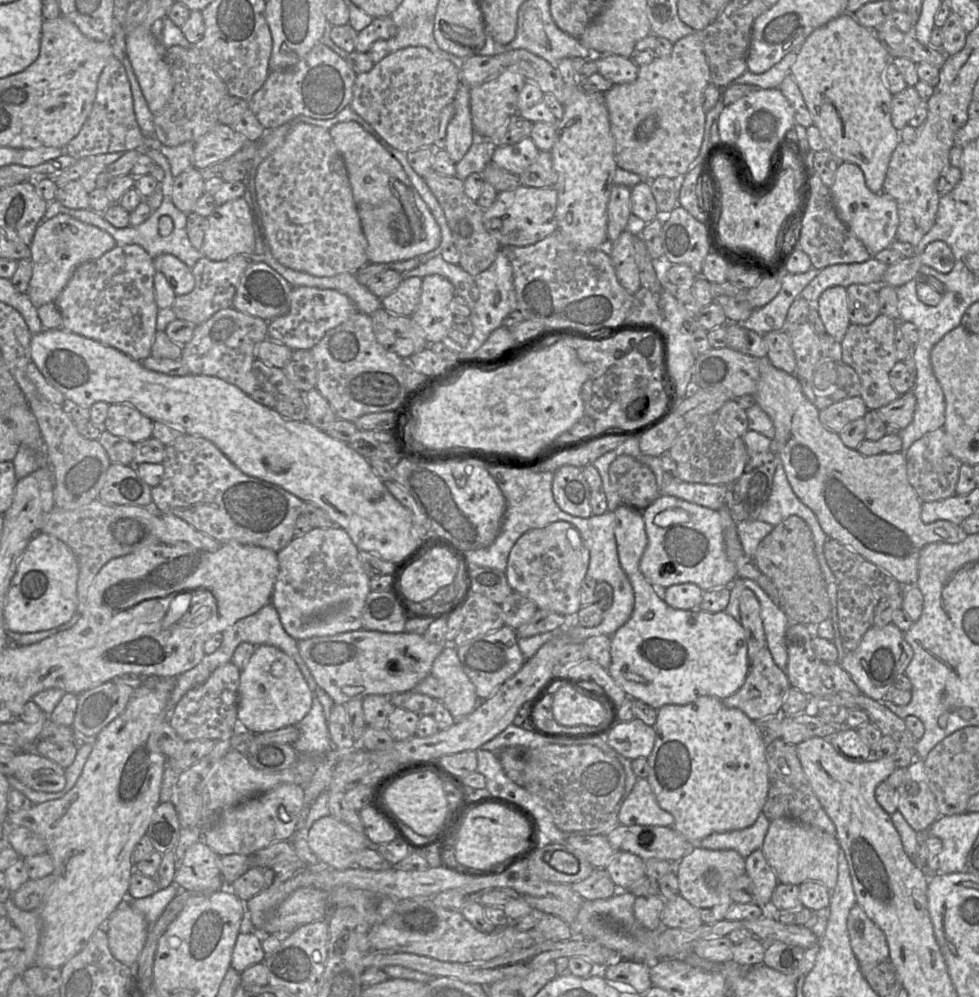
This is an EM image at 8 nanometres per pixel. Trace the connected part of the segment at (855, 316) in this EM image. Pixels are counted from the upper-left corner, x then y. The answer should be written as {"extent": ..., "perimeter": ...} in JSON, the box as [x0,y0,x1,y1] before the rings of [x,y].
{"extent":[846,284,881,325],"perimeter":[[[852,284],[846,288],[846,292],[851,323],[869,325],[881,314],[877,287]]]}

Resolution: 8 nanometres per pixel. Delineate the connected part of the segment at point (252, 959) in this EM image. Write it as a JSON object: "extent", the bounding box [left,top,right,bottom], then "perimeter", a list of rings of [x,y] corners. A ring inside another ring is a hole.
{"extent":[230,931,266,973],"perimeter":[[[254,931],[240,932],[233,948],[230,968],[241,973],[254,964],[262,963],[266,954],[261,940],[261,935]]]}

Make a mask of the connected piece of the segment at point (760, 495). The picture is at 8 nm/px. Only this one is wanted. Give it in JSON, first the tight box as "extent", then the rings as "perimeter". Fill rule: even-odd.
{"extent":[727,450,775,523],"perimeter":[[[770,450],[748,452],[743,473],[727,486],[727,507],[737,523],[757,519],[771,494],[775,470],[775,455]]]}

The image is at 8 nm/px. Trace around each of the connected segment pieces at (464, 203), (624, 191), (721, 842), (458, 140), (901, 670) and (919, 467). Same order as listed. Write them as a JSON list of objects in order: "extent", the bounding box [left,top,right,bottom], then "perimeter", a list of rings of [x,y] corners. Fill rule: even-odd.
[{"extent":[422,170,502,275],"perimeter":[[[432,170],[422,178],[444,212],[452,234],[453,245],[460,254],[458,266],[471,275],[477,275],[488,269],[495,261],[502,246],[484,226],[484,209],[466,195],[463,181],[456,176],[444,176]]]},{"extent":[607,185,631,242],"perimeter":[[[615,185],[612,188],[607,205],[608,242],[614,242],[631,225],[631,188],[624,185]]]},{"extent":[700,813,770,858],"perimeter":[[[762,813],[750,827],[721,833],[713,833],[702,839],[700,847],[710,850],[735,850],[746,858],[761,849],[770,820]]]},{"extent":[440,83,476,164],"perimeter":[[[461,83],[453,101],[454,113],[446,128],[445,136],[440,144],[451,160],[456,164],[468,152],[476,140],[473,129],[469,87]]]},{"extent":[838,624,913,700],"perimeter":[[[893,624],[871,627],[862,637],[858,647],[846,652],[838,664],[850,675],[861,693],[873,700],[885,700],[896,680],[904,675],[913,658],[913,649],[905,641],[904,632]]]},{"extent":[905,438,962,502],"perimeter":[[[927,438],[915,441],[905,453],[908,481],[922,502],[931,502],[955,496],[962,463],[953,455],[942,462],[942,473],[932,470],[925,459]]]}]

